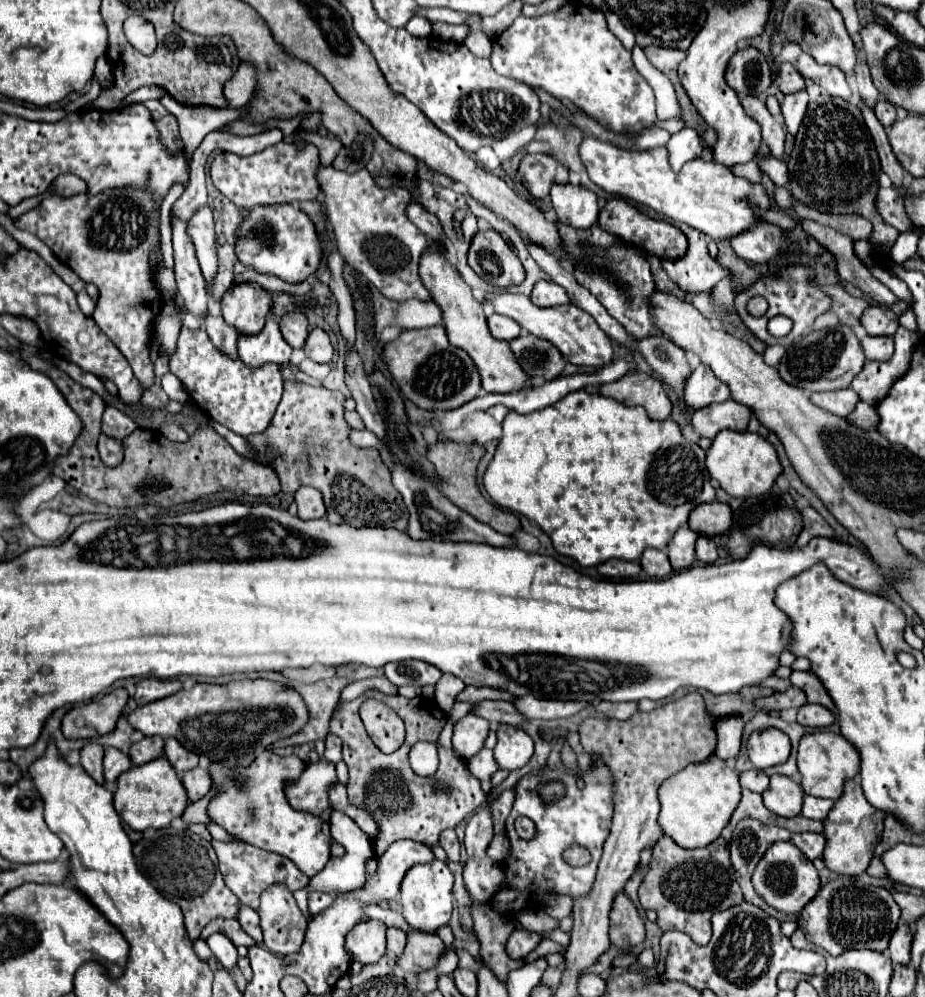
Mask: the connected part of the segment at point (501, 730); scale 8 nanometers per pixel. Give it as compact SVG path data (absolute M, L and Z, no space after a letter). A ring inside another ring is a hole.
M498 724L498 744L494 748L494 758L500 768L516 770L522 768L534 754L532 738L514 726Z

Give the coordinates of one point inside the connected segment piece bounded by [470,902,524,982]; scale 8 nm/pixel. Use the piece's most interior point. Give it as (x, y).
(492, 930)

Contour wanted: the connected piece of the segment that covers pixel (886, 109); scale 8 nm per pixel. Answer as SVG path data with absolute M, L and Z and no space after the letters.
M878 100L874 112L876 112L876 118L882 122L884 128L890 128L894 124L894 120L896 120L896 108L888 100Z

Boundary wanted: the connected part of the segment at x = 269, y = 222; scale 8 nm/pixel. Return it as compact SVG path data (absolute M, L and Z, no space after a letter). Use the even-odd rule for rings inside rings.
M296 206L254 208L238 228L238 260L264 274L274 274L286 282L302 282L312 276L322 260L322 244L312 220Z

